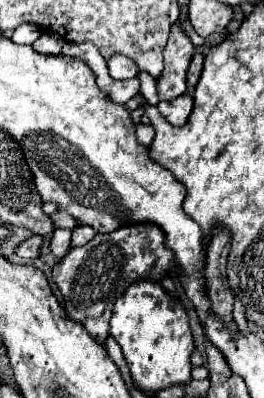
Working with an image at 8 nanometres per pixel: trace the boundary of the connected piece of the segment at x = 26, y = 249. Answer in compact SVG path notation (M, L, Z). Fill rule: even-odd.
M34 235L30 239L26 239L18 249L16 255L24 257L24 259L38 259L40 257L40 247L42 247L42 237Z

